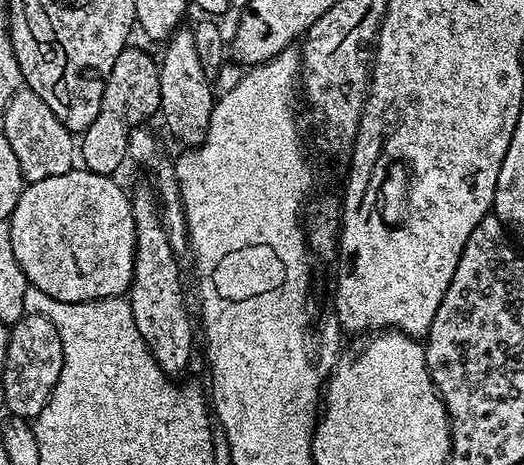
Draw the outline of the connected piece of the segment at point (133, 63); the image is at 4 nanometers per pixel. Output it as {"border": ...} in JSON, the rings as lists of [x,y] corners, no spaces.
{"border":[[[126,46],[115,58],[115,64],[108,75],[108,82],[103,90],[103,102],[100,103],[99,114],[96,115],[95,122],[91,124],[85,133],[82,133],[79,142],[79,158],[82,165],[89,172],[113,176],[117,170],[126,163],[129,152],[129,136],[134,128],[146,123],[153,114],[160,111],[160,74],[156,59],[153,60],[147,53],[134,46]]]}

